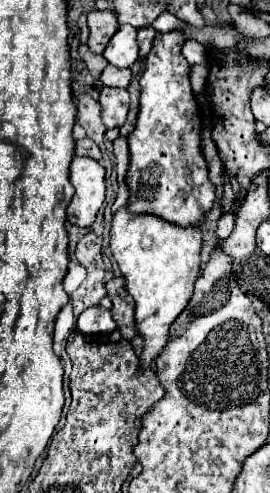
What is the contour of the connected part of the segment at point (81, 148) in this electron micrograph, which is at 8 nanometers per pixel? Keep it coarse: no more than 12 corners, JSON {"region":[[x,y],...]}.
{"region":[[89,138],[75,142],[75,156],[101,160],[101,150]]}

